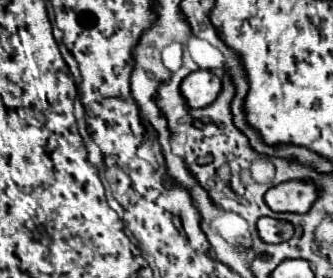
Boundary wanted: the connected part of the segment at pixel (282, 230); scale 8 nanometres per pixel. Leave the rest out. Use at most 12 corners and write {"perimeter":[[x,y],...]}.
{"perimeter":[[271,217],[257,221],[265,243],[283,243],[293,237],[293,225]]}

